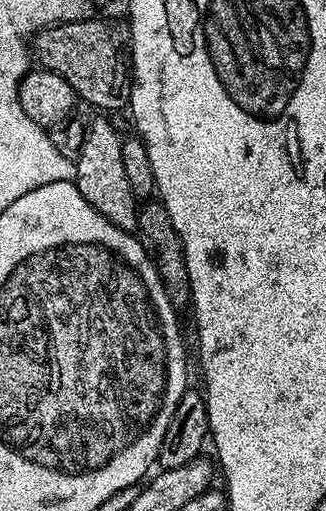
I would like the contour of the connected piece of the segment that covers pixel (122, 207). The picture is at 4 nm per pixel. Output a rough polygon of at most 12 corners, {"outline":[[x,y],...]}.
{"outline":[[94,120],[76,161],[80,194],[134,232],[139,201],[124,175],[123,137]]}

